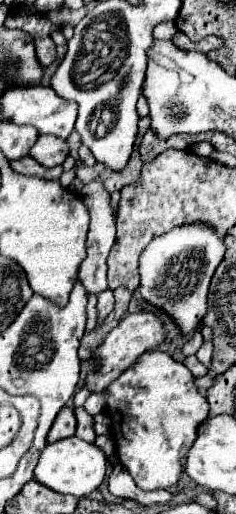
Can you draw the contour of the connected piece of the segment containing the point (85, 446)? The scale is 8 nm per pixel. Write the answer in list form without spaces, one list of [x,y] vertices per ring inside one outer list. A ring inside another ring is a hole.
[[[78,436],[72,438],[64,438],[58,440],[54,444],[48,444],[42,454],[40,454],[40,462],[34,470],[34,478],[60,492],[60,494],[70,494],[70,496],[88,496],[90,492],[98,490],[98,486],[106,480],[106,454],[92,442],[80,440]]]

